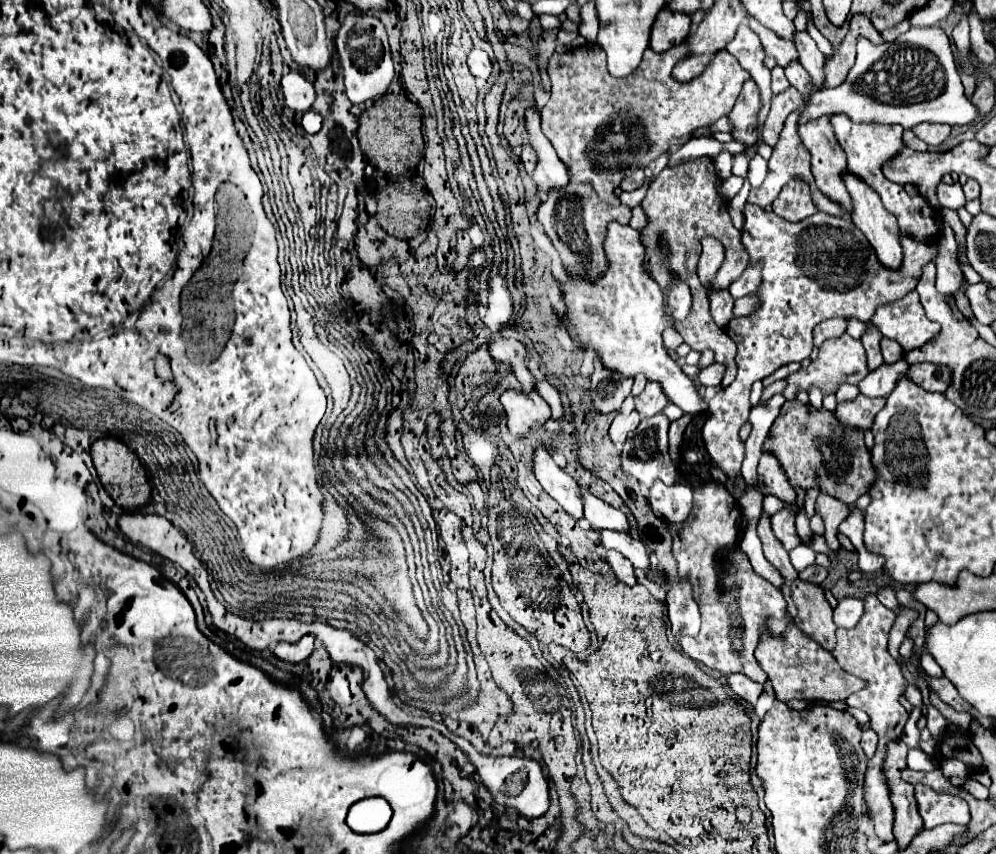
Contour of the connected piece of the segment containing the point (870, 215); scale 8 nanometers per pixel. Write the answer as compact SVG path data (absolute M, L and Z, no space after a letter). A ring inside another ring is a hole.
M845 175L845 185L847 191L853 199L853 223L857 229L863 231L863 235L869 239L869 243L873 245L877 259L881 261L881 265L885 265L887 269L899 269L901 267L901 257L903 257L903 249L899 243L899 225L897 219L883 207L881 199L877 197L877 193L873 189L869 189L869 185L865 185L859 177L855 175Z

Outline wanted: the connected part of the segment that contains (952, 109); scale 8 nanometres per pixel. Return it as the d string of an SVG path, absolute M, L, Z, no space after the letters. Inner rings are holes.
M913 27L903 37L899 37L897 41L885 43L885 45L871 45L867 39L859 39L857 61L855 61L855 67L849 71L847 79L837 89L825 89L821 93L813 93L811 103L803 109L803 117L817 119L821 115L831 117L831 115L837 115L837 113L845 113L857 123L879 123L879 125L899 123L905 129L911 129L911 127L915 127L917 123L923 123L923 121L947 123L947 125L967 125L973 119L977 119L979 113L977 113L975 105L965 101L961 91L959 93L947 93L947 95L943 93L945 91L943 75L957 75L957 69L955 69L955 63L953 63L949 37L939 27ZM877 63L883 63L883 67L875 69Z

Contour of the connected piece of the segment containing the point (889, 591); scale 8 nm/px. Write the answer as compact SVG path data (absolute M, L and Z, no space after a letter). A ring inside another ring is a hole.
M893 585L881 587L879 593L877 593L877 597L879 597L881 603L885 603L885 607L889 607L889 609L893 609L893 611L897 609L897 597L895 597L895 589L893 589Z

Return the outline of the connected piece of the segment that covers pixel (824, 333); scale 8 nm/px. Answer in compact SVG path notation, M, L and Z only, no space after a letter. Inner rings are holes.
M835 317L835 319L827 319L823 323L819 323L813 331L813 341L815 345L819 347L825 339L831 339L831 337L841 337L847 329L847 321L843 317Z

